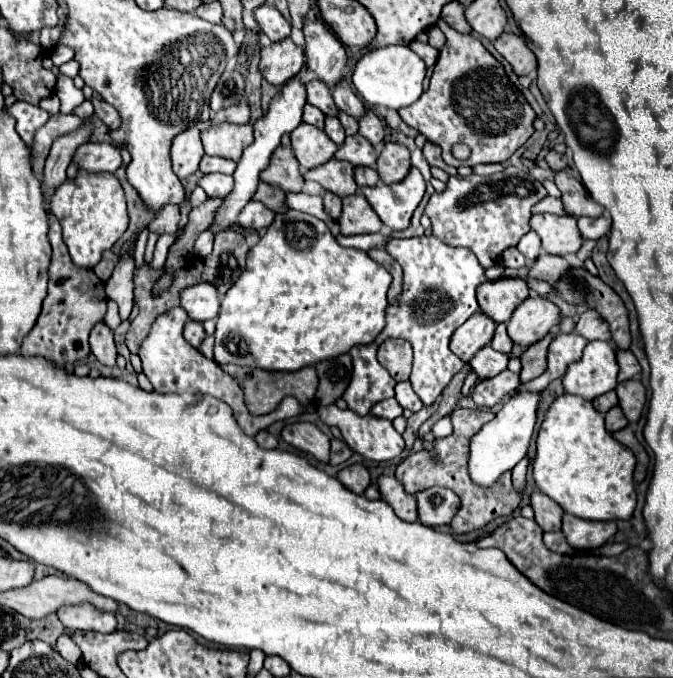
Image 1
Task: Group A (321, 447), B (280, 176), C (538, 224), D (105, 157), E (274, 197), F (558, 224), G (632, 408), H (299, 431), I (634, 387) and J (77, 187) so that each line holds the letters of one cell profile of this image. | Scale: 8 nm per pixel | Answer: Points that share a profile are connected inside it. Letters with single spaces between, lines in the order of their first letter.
A H
B
C F
D
E
G I
J

